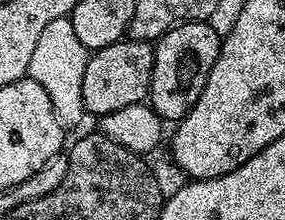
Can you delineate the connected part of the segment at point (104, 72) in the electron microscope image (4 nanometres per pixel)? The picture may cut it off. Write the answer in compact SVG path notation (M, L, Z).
M122 39L90 52L82 85L86 114L94 113L94 118L100 119L123 107L142 104L149 95L152 70L153 45L147 41Z

